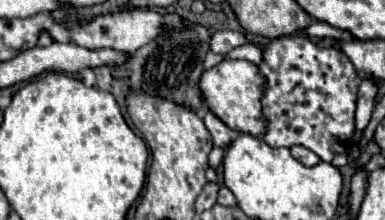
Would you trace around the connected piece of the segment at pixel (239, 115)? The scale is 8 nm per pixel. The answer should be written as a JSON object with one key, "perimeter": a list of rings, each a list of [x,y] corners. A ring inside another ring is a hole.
{"perimeter":[[[222,60],[218,66],[204,70],[200,76],[200,96],[202,102],[210,108],[210,112],[220,118],[228,128],[236,130],[236,132],[248,132],[256,138],[260,138],[264,134],[264,116],[260,112],[260,76],[256,76],[256,64],[248,62],[248,60]]]}

